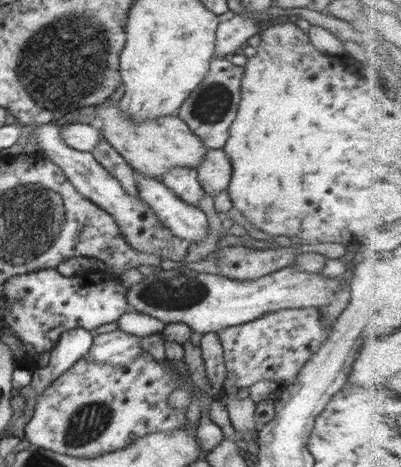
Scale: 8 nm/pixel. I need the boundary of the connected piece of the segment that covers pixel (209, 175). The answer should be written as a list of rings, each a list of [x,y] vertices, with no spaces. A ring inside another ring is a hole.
[[[210,149],[196,170],[200,186],[212,197],[226,191],[232,180],[231,162],[223,149]]]

